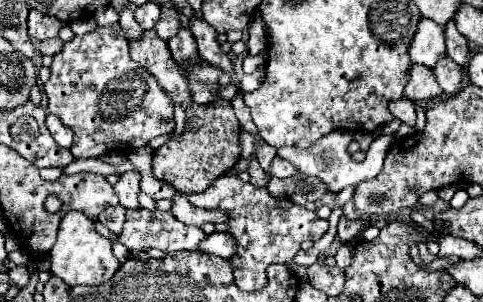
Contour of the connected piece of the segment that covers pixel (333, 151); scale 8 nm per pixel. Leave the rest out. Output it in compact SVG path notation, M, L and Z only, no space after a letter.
M333 131L327 133L325 137L317 139L309 149L293 149L293 147L279 147L277 155L291 161L295 167L299 167L299 171L313 171L311 175L319 177L323 183L327 183L331 187L331 191L339 193L341 189L345 189L347 185L359 185L361 181L369 181L373 177L379 175L381 167L383 167L383 159L385 153L389 151L391 143L393 143L393 135L381 135L379 139L375 139L367 151L367 159L363 163L353 161L353 157L349 155L349 143L353 141L353 133L349 131Z

